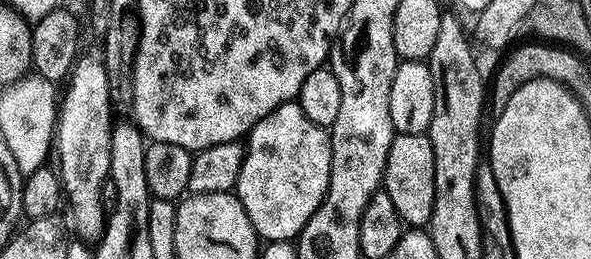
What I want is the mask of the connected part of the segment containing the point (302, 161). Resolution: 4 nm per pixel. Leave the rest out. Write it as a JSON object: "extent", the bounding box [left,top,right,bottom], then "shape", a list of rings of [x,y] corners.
{"extent":[237,103,331,242],"shape":[[[297,103],[277,107],[251,128],[245,141],[237,196],[264,242],[291,241],[323,202],[331,178],[331,138]]]}

